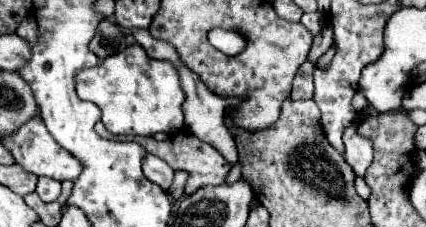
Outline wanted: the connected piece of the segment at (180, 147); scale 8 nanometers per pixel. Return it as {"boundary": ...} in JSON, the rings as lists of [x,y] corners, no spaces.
{"boundary":[[[180,129],[178,133],[170,135],[166,141],[156,141],[154,137],[142,137],[142,139],[144,139],[142,145],[144,145],[144,149],[148,153],[154,153],[160,159],[164,159],[174,171],[186,171],[188,173],[188,183],[184,187],[186,195],[196,193],[200,187],[206,187],[206,185],[220,185],[220,183],[224,183],[224,179],[226,179],[226,175],[230,171],[230,165],[226,163],[226,159],[210,143],[200,141],[188,129]]]}

